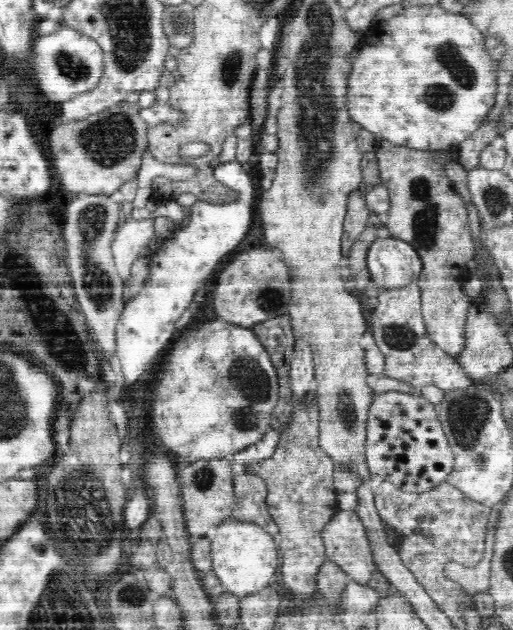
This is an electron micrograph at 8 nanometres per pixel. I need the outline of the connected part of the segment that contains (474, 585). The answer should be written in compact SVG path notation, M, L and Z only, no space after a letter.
M496 517L492 519L492 524L487 530L485 538L485 551L482 560L475 568L467 568L462 564L452 561L445 564L443 576L446 580L459 583L467 595L475 595L479 592L487 592L491 576L490 568L493 559L493 546L495 546Z

